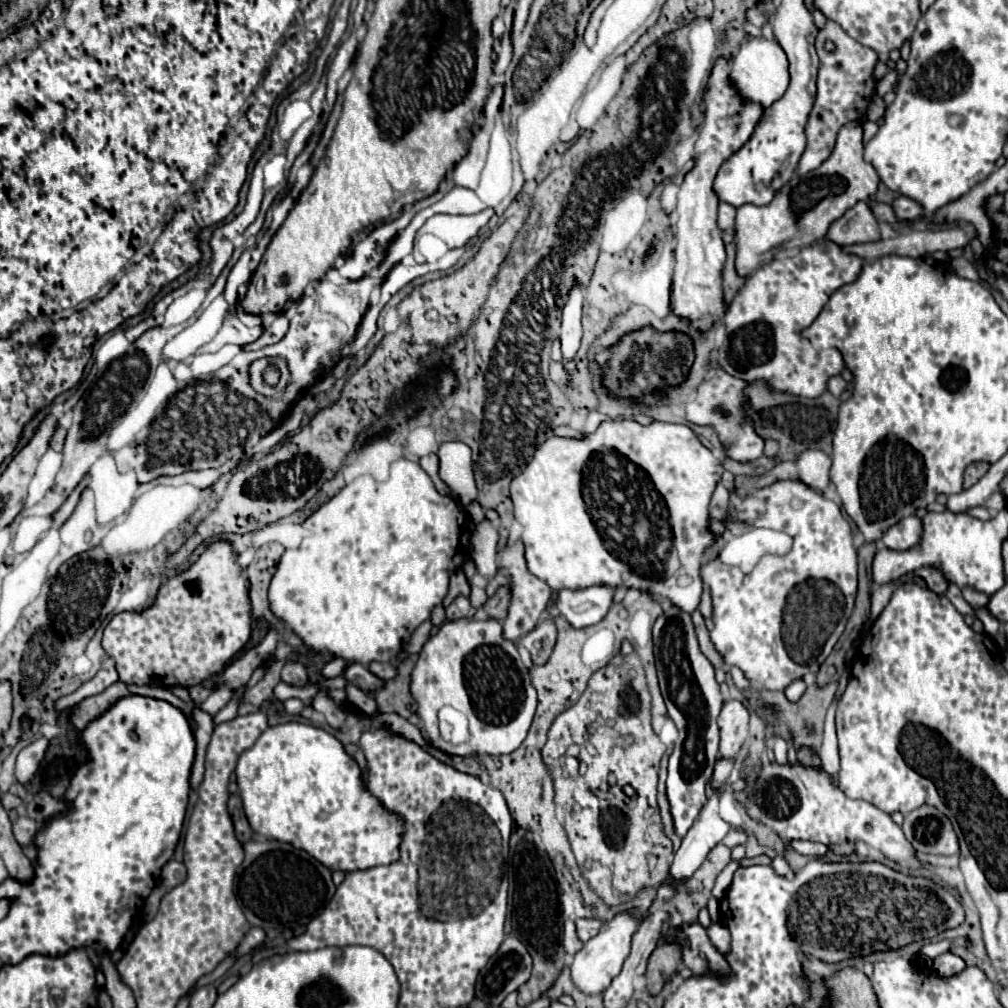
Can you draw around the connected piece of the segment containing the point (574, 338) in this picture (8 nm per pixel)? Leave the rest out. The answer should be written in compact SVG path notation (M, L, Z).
M575 287L569 295L569 303L563 309L561 321L561 353L563 353L563 367L569 375L575 371L575 355L581 343L581 289Z

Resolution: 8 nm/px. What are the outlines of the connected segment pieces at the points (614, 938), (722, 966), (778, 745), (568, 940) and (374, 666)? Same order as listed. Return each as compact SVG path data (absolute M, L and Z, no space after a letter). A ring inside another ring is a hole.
M621 911L617 913L593 939L589 939L583 949L575 955L571 963L571 977L573 983L583 991L583 993L601 993L609 987L615 975L619 975L623 961L627 959L631 951L631 939L633 933L639 927L639 913L637 911Z
M701 923L681 925L679 929L675 929L671 941L681 945L683 963L695 975L703 975L707 971L713 971L713 973L719 973L719 975L729 973L727 961L715 949L715 945L709 941L707 929Z
M777 737L775 741L773 741L773 753L775 753L775 761L779 763L779 765L785 765L787 763L787 743L781 739L781 737Z
M567 921L565 923L565 949L569 953L575 953L575 951L581 949L581 945L583 943L577 939L577 933L575 933L575 923L573 921Z
M373 661L373 663L369 665L369 669L371 669L377 677L387 679L387 681L397 677L397 667L395 667L395 665L391 665L391 663L377 663L377 661Z

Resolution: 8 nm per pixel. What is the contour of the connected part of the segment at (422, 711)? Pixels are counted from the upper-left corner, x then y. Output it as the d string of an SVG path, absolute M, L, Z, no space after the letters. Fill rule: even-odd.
M495 619L447 621L419 653L419 661L411 673L411 693L419 705L417 717L433 749L447 755L481 757L511 753L523 743L537 707L537 693L517 647L513 641L503 639L501 633L501 623ZM443 705L451 705L467 715L471 731L467 745L451 747L439 737L437 711Z

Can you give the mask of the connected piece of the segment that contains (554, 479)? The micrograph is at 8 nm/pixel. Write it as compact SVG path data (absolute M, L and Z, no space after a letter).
M631 419L623 421L605 421L599 425L595 433L587 433L585 439L561 439L551 437L547 439L533 455L533 459L527 463L525 471L513 479L511 483L511 499L515 505L515 519L521 523L523 533L521 541L525 543L525 559L527 569L543 579L551 589L579 589L579 587L591 587L591 585L627 585L649 591L655 599L667 597L673 605L679 609L693 613L701 603L701 591L703 591L703 579L701 579L701 565L707 561L705 553L707 549L715 547L715 533L711 531L711 519L709 519L709 501L715 491L715 485L721 481L723 467L719 465L717 457L699 443L697 435L687 425L675 425L675 423L661 423L653 421L649 425L641 425Z

